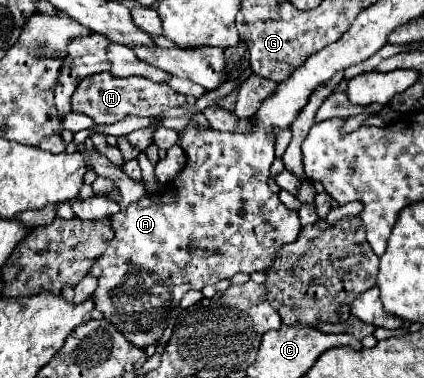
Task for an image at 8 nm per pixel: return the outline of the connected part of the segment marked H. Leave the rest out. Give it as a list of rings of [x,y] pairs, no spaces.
[[[109,72],[93,74],[85,78],[73,98],[71,98],[71,112],[81,112],[93,118],[95,124],[113,124],[127,116],[147,116],[157,118],[169,108],[185,108],[187,100],[183,94],[177,94],[167,84],[157,84],[153,80],[147,80],[143,76],[129,76],[129,78],[117,78]]]

